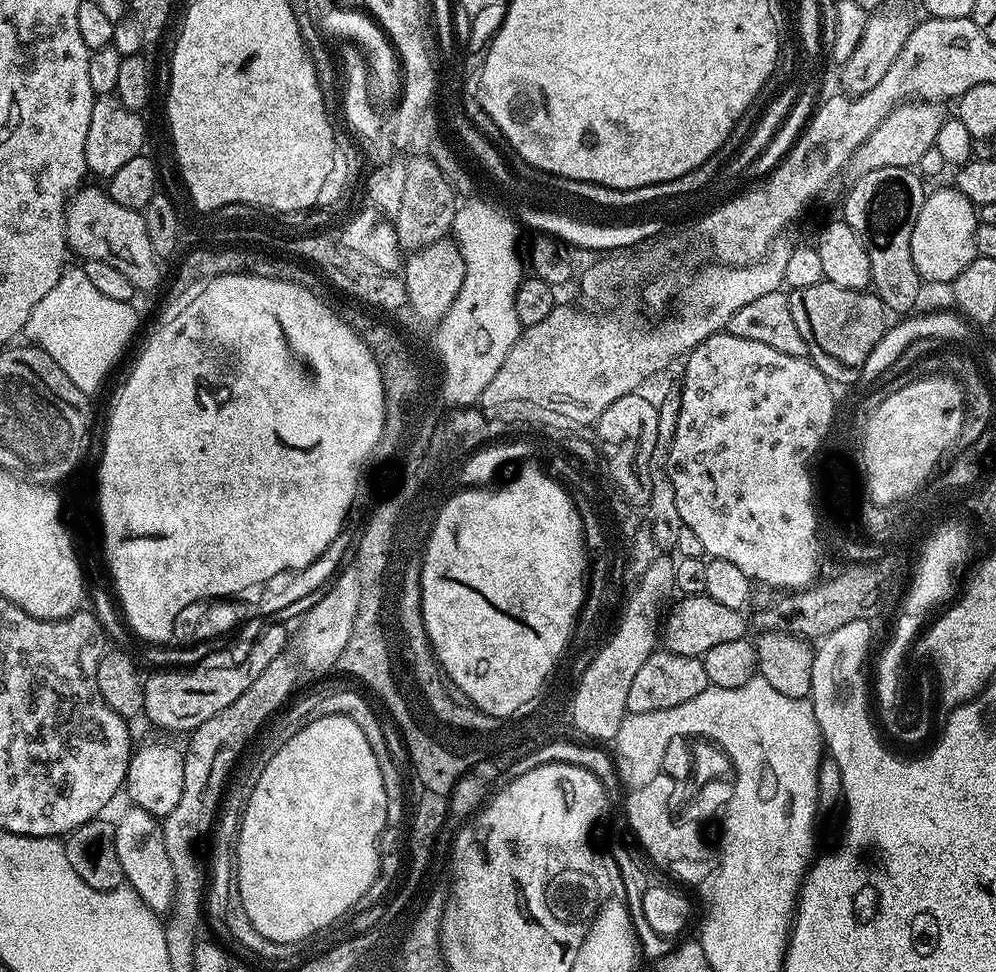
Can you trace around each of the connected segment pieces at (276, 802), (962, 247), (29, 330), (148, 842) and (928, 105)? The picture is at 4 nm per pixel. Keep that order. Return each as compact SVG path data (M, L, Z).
M336 715L310 722L304 729L298 730L274 754L274 758L270 758L266 770L262 770L262 778L258 778L250 794L248 805L243 808L243 815L240 817L240 834L236 837L234 845L234 887L240 892L241 906L250 918L250 922L264 936L268 936L274 942L299 945L312 937L317 929L328 928L339 921L336 920L339 916L344 918L352 912L355 902L362 894L366 894L376 874L376 852L372 848L372 833L377 828L378 822L383 819L383 789L374 750L370 750L370 742L366 742L366 734L358 730L358 722L354 722L348 716Z
M956 187L936 188L925 195L922 210L914 221L914 234L910 234L910 254L921 281L952 282L976 260L976 225L978 208L966 194Z
M68 266L58 278L58 286L33 307L24 332L35 347L50 354L50 358L62 366L66 378L70 378L78 390L95 394L136 332L136 312L132 307L129 302L106 298L106 294L86 278L83 267Z
M135 806L121 814L120 820L115 821L116 833L114 834L114 846L118 850L118 862L122 862L122 870L127 887L135 889L150 910L157 914L168 914L172 911L172 903L176 901L176 875L174 866L170 864L170 854L166 854L166 842L164 841L164 826L157 817Z
M905 102L898 105L852 155L851 171L854 170L856 176L865 176L870 170L882 170L886 166L915 169L922 154L936 147L938 130L946 119L946 112L940 108L943 107L936 102Z

